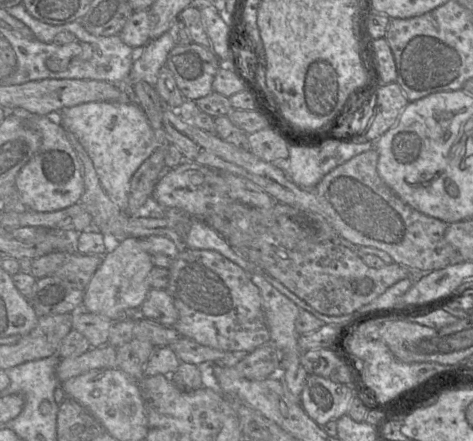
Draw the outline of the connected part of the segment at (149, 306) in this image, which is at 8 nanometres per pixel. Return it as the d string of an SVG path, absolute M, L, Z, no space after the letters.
M150 289L139 307L140 316L165 326L175 326L179 314L165 289Z

